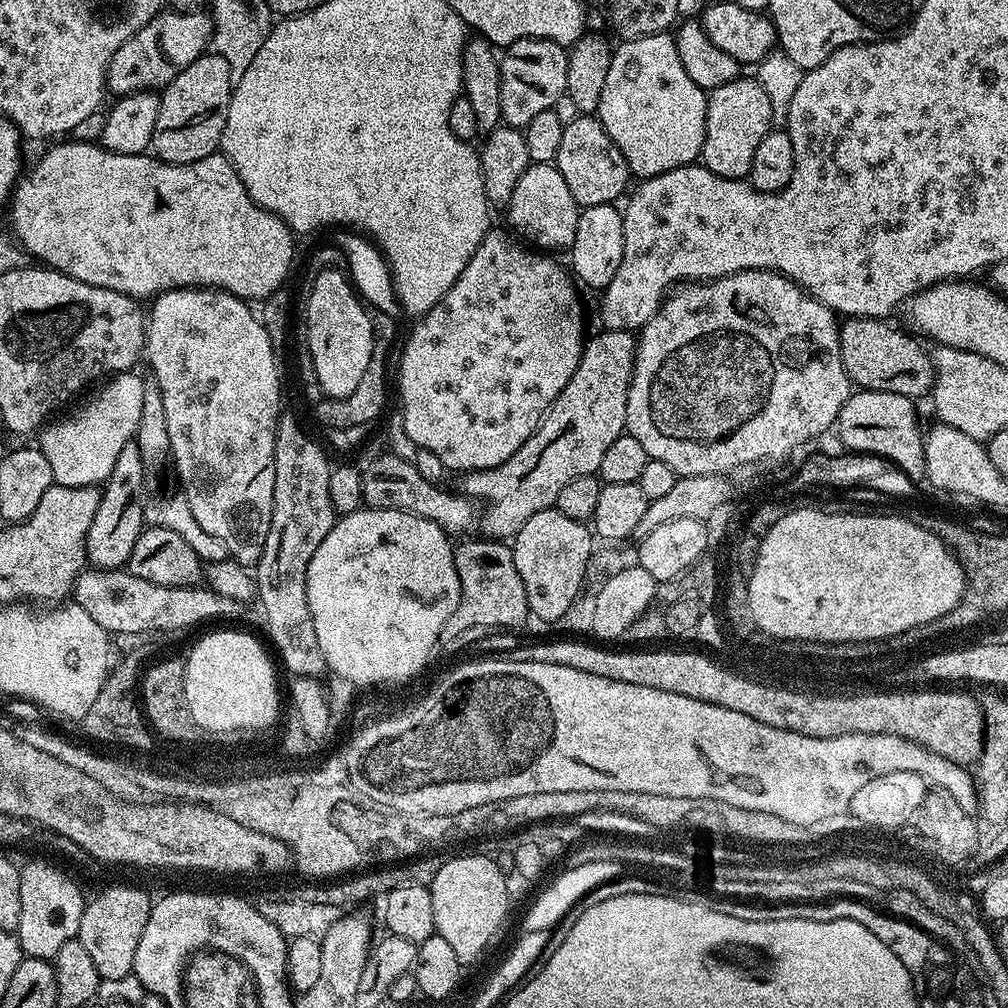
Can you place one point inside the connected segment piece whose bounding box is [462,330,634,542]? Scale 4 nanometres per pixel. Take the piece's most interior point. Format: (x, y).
(570, 441)

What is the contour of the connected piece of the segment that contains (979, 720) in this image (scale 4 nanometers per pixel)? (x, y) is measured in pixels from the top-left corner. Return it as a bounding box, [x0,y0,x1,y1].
[698,664,984,766]

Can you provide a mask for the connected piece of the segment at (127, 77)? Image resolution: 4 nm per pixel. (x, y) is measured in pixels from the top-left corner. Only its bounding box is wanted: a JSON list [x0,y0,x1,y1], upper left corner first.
[104,10,212,97]

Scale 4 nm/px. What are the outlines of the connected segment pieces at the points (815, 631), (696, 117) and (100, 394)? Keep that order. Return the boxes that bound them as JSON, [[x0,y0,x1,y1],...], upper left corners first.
[[752,507,960,639],[598,31,708,178],[38,370,145,488]]

